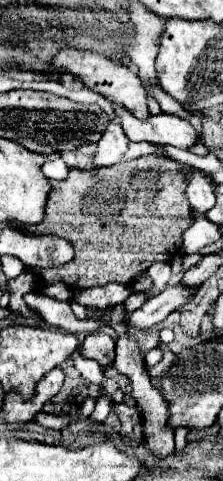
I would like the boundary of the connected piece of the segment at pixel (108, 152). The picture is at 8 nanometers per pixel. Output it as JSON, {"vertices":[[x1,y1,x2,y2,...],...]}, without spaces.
{"vertices":[[110,122,98,142,98,150,96,150,92,166,94,168,96,166,112,166,112,164,130,162,130,160,136,160,136,158,148,156,148,154,168,158,164,154,162,146,154,146,148,142,132,142,132,140,128,140,128,136,124,136,124,130,120,128,118,122]]}

